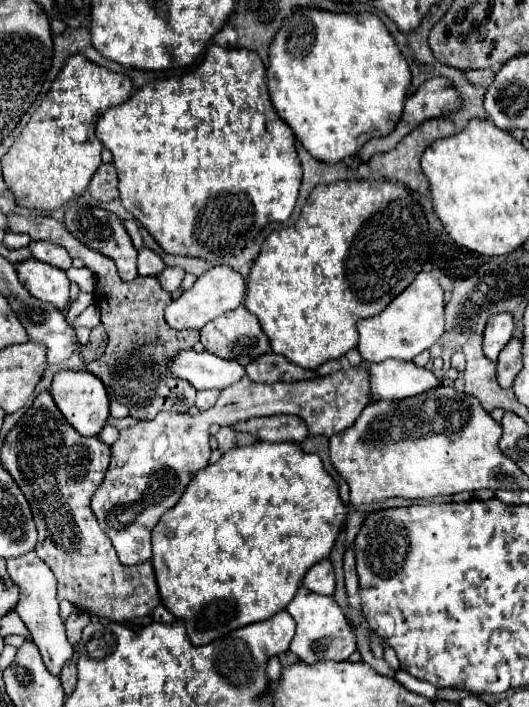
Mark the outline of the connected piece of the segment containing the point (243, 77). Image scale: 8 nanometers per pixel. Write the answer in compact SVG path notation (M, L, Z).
M213 43L205 51L203 61L193 71L189 71L181 77L159 79L159 81L147 83L135 95L131 95L125 103L105 111L99 117L95 131L97 131L99 141L113 153L113 165L119 175L119 191L121 191L119 199L123 201L123 207L129 213L133 213L133 217L151 233L151 237L159 243L159 247L165 253L199 257L205 261L219 261L229 253L241 251L247 245L247 241L255 239L259 235L259 231L265 225L269 225L271 221L287 221L295 207L299 185L301 185L301 175L303 175L301 163L299 163L297 151L295 151L295 135L293 135L291 127L275 113L275 109L271 105L271 99L267 93L267 83L265 83L265 65L259 59L259 55L255 55L255 51L229 49L229 47L221 47L221 45Z

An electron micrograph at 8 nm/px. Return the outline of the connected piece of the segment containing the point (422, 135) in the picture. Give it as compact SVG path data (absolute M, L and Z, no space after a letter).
M437 117L437 119L429 119L425 123L421 123L419 127L415 127L407 137L401 139L401 143L397 145L397 149L389 151L389 153L379 153L379 155L373 155L371 161L369 161L369 167L373 171L379 171L381 177L385 179L393 179L393 181L401 181L405 183L407 187L411 187L413 191L419 191L423 195L429 193L429 183L427 183L427 175L423 175L423 169L421 169L421 155L423 151L437 139L443 139L443 137L451 137L455 133L455 125L453 121L445 119L445 117Z

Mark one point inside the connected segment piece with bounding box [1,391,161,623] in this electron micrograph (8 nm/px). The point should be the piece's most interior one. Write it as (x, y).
(58, 470)

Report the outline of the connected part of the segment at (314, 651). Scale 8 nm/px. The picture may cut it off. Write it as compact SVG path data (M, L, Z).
M299 587L297 595L289 601L287 611L297 621L297 633L295 633L289 649L301 661L305 661L305 663L315 663L315 661L321 661L321 659L347 661L349 655L357 649L355 633L351 631L343 609L335 603L333 597L313 593L307 587Z

